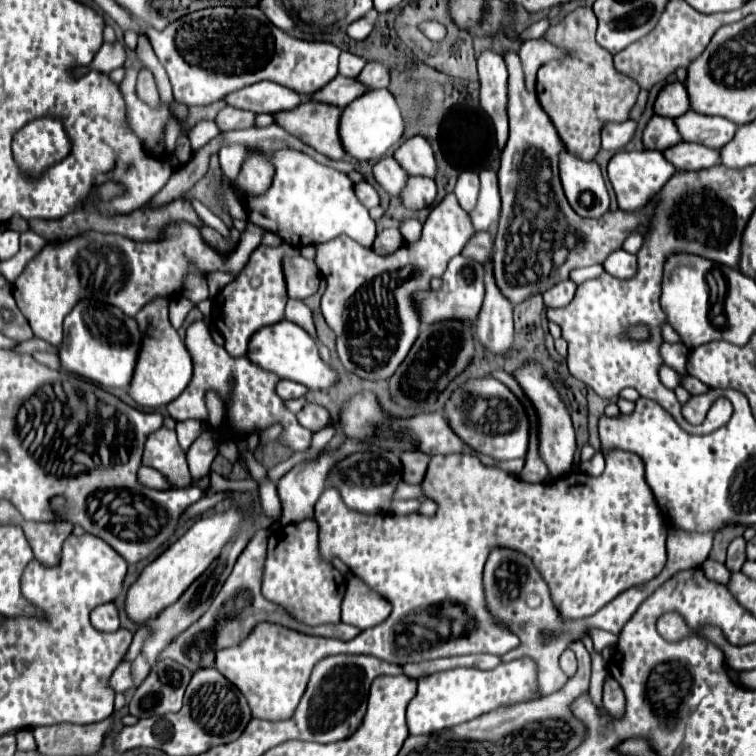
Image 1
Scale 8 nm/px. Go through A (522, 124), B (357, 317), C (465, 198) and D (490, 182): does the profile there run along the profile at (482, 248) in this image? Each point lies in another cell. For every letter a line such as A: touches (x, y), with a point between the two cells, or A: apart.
A: touches (493, 246)
B: touches (466, 242)
C: apart
D: touches (484, 231)

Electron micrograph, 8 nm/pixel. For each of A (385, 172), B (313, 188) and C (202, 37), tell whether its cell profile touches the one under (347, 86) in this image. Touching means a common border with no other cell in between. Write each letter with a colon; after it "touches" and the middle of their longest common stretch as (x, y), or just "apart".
A: apart
B: apart
C: touches (322, 87)

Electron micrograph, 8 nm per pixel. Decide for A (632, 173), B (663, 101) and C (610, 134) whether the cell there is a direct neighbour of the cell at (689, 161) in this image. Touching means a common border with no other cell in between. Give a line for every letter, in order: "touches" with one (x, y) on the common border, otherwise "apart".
A: touches (669, 161)
B: apart
C: apart

